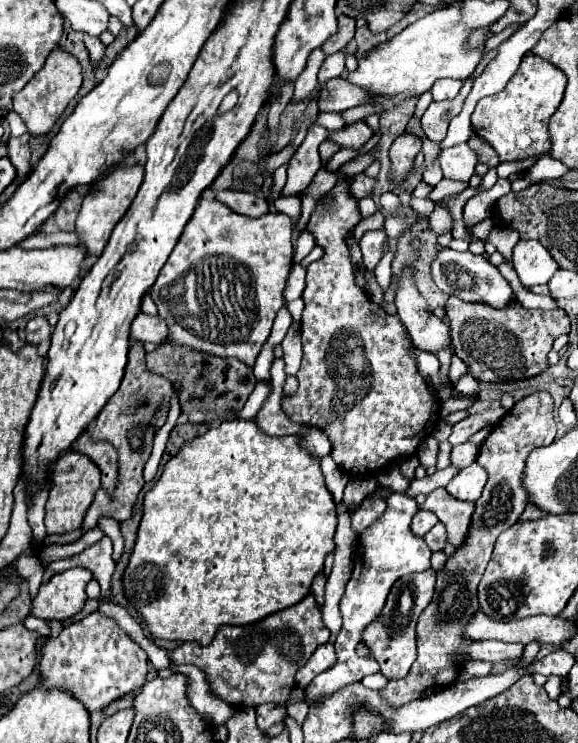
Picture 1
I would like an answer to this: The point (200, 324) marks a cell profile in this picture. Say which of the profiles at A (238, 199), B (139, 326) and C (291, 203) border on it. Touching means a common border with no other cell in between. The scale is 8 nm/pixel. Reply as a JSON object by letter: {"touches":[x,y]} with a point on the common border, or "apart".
{"A":{"touches":[237,211]},"B":{"touches":[165,326]},"C":{"touches":[286,215]}}

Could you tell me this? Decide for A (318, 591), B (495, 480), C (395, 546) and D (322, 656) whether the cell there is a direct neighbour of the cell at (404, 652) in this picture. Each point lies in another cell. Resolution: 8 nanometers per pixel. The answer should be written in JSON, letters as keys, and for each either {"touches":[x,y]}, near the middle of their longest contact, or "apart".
{"A":"apart","B":{"touches":[415,631]},"C":{"touches":[386,598]},"D":"apart"}

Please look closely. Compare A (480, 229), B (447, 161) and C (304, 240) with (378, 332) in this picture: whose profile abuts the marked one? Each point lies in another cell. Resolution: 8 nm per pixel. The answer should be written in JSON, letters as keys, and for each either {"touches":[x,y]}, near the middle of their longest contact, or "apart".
{"A":"apart","B":"apart","C":{"touches":[312,233]}}

